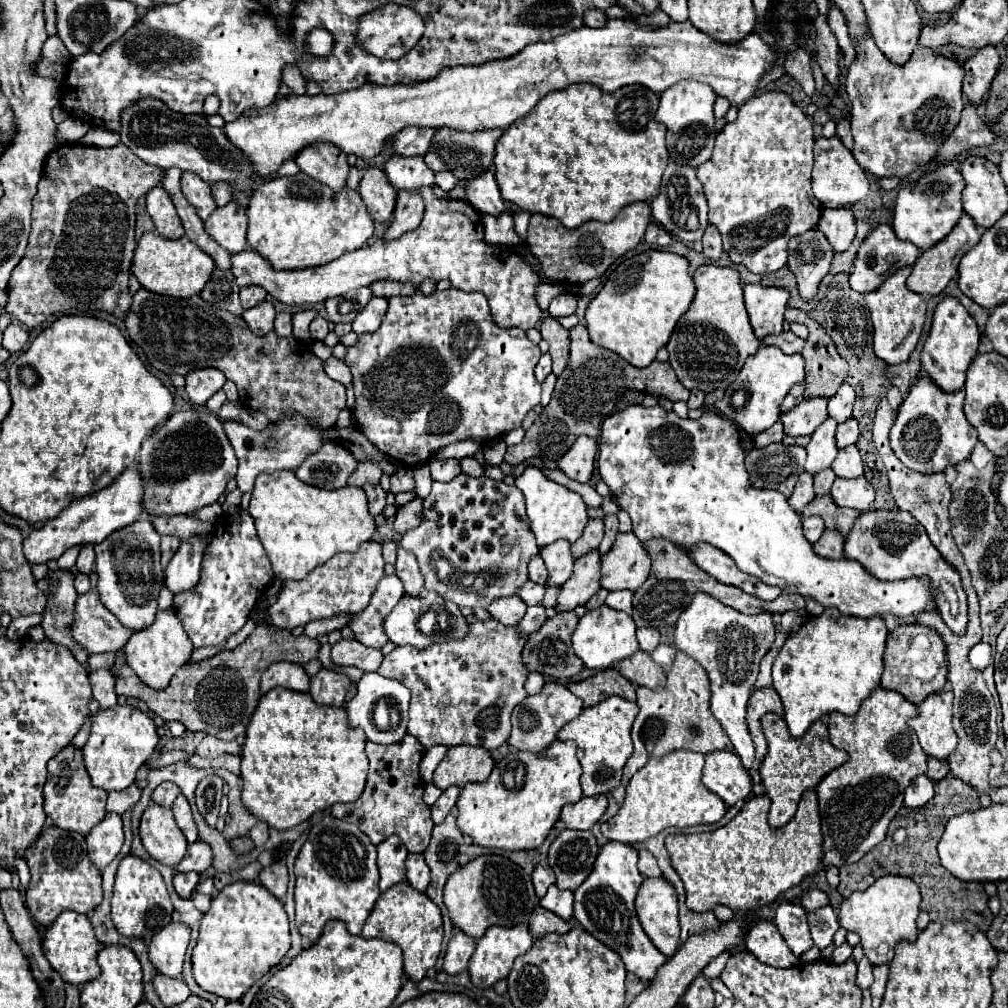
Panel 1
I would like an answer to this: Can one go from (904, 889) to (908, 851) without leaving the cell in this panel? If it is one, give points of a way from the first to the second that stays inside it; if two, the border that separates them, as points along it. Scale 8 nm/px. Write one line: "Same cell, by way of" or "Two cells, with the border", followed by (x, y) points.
Two cells, with the border (844, 899), (849, 898), (853, 892), (866, 890), (881, 876), (904, 876), (913, 880), (919, 887), (922, 896), (920, 911)

